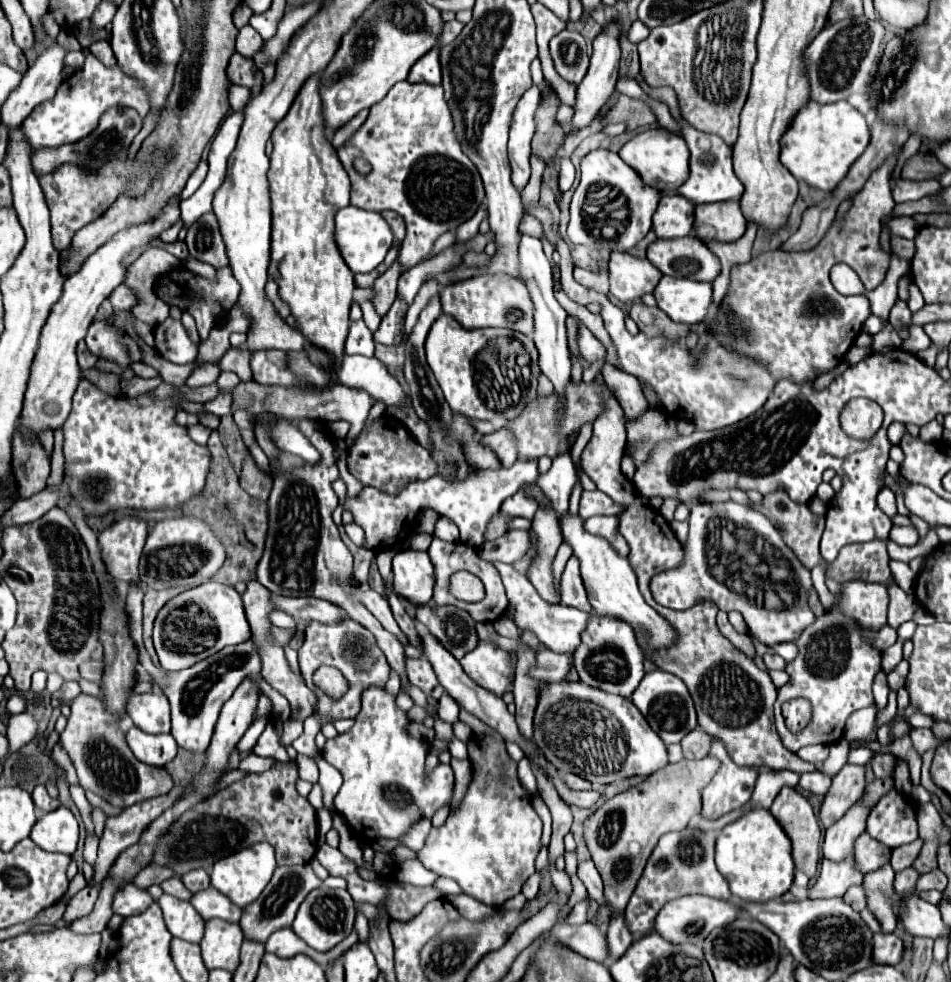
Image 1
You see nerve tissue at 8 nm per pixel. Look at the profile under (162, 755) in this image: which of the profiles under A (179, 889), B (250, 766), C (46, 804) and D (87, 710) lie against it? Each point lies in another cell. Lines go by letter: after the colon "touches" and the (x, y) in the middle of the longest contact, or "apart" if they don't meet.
A: apart
B: apart
C: apart
D: touches (135, 755)

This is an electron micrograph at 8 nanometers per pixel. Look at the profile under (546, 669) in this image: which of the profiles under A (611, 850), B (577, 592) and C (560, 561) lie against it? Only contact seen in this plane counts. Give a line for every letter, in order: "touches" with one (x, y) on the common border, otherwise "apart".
A: apart
B: apart
C: apart

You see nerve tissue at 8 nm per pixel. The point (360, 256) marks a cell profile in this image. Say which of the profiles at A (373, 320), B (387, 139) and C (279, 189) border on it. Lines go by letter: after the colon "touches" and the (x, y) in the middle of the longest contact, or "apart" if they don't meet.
A: apart
B: touches (364, 208)
C: touches (337, 243)

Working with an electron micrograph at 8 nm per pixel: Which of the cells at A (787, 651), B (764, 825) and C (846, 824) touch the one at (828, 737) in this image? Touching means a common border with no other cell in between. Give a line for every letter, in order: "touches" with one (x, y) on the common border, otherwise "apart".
A: touches (796, 652)
B: apart
C: apart

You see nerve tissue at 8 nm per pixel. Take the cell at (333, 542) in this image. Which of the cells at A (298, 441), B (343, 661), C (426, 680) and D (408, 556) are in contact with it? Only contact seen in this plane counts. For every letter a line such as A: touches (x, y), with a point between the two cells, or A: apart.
A: touches (309, 442)
B: touches (374, 640)
C: touches (405, 670)
D: apart

